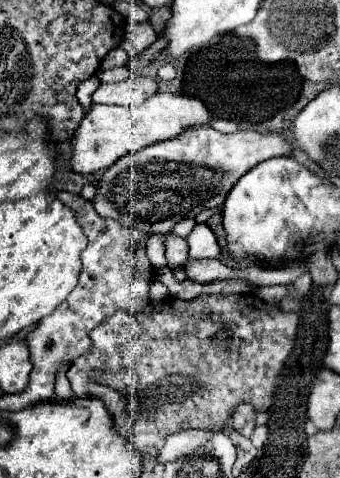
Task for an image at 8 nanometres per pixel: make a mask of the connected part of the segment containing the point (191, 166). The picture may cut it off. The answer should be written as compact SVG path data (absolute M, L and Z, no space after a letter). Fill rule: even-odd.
M210 126L188 128L172 140L118 158L98 180L92 206L98 216L116 220L146 236L166 234L176 222L194 218L206 208L222 206L232 186L256 164L286 154L290 154L290 144L280 134L242 130L222 134Z

